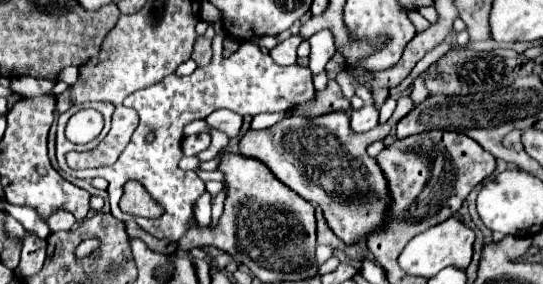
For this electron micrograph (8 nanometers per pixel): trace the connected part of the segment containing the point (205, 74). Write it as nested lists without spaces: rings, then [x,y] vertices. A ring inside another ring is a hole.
[[[214,37],[212,41],[212,49],[214,49],[214,57],[212,63],[206,67],[198,67],[190,77],[176,77],[176,75],[168,75],[164,81],[140,89],[138,93],[132,93],[130,97],[126,97],[124,105],[132,107],[138,111],[140,115],[140,123],[134,131],[134,137],[130,139],[128,147],[122,151],[122,155],[118,157],[118,161],[114,165],[108,167],[98,167],[98,169],[84,169],[84,171],[72,171],[66,165],[64,155],[68,151],[89,151],[95,148],[105,134],[108,127],[111,126],[114,105],[112,103],[94,103],[94,105],[86,105],[86,107],[94,107],[96,111],[100,111],[104,115],[104,130],[100,135],[87,144],[72,144],[65,136],[65,127],[72,113],[84,109],[84,105],[74,105],[70,107],[66,113],[58,116],[58,135],[56,135],[56,157],[58,157],[58,165],[62,171],[66,171],[72,177],[80,177],[80,179],[94,179],[94,177],[104,177],[108,181],[108,199],[112,193],[112,215],[120,221],[136,221],[144,231],[148,231],[150,235],[154,235],[156,239],[168,239],[168,241],[178,241],[186,229],[190,229],[192,219],[194,219],[194,205],[196,201],[206,193],[206,185],[204,181],[196,175],[196,171],[182,171],[178,167],[178,161],[182,157],[182,149],[180,149],[180,141],[182,141],[182,127],[192,121],[192,119],[204,119],[206,115],[210,115],[216,109],[230,109],[234,113],[240,115],[258,115],[264,111],[278,111],[278,113],[288,113],[290,109],[294,109],[300,103],[312,101],[316,97],[316,89],[312,83],[312,71],[308,67],[300,67],[300,65],[290,65],[290,67],[280,67],[276,65],[270,55],[262,53],[258,49],[258,45],[252,43],[242,43],[242,47],[232,53],[230,57],[222,55],[222,37]],[[154,133],[154,141],[146,141],[146,135]],[[128,179],[136,179],[140,181],[146,191],[152,195],[154,201],[158,201],[164,209],[162,217],[158,219],[144,219],[144,217],[134,217],[128,213],[122,213],[118,207],[118,201],[122,197],[122,185]]]

